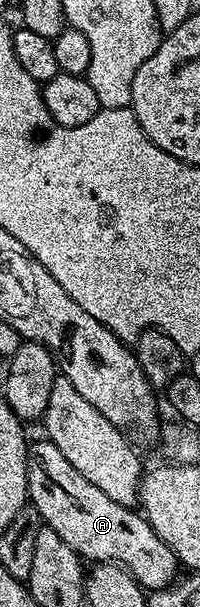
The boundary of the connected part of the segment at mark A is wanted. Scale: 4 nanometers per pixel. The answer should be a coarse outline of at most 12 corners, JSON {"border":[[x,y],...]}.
{"border":[[49,439],[26,446],[41,524],[143,590],[179,580],[141,512],[108,499]]}

